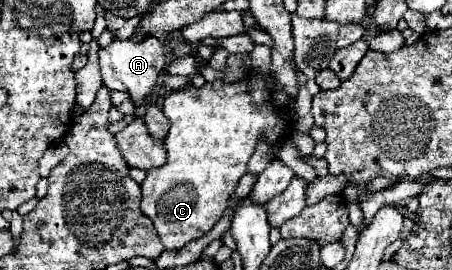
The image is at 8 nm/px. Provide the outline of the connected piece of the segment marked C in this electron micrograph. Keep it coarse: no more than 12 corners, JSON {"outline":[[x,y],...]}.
{"outline":[[248,79],[172,91],[142,187],[170,251],[222,217],[256,143],[292,117]]}

